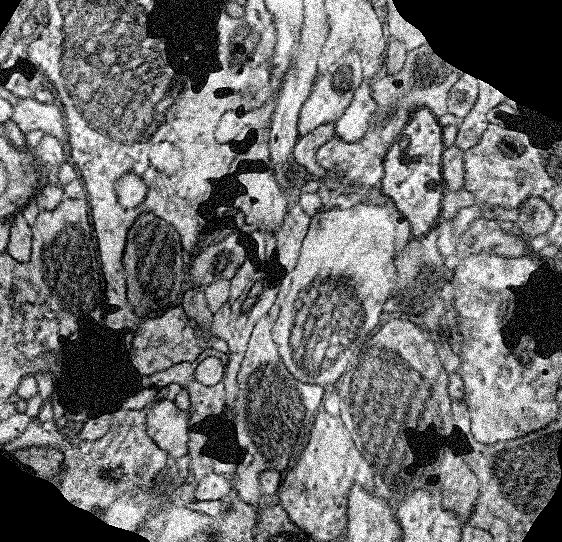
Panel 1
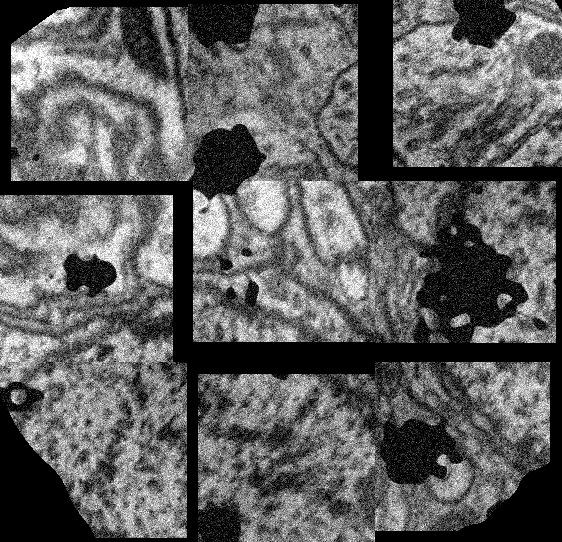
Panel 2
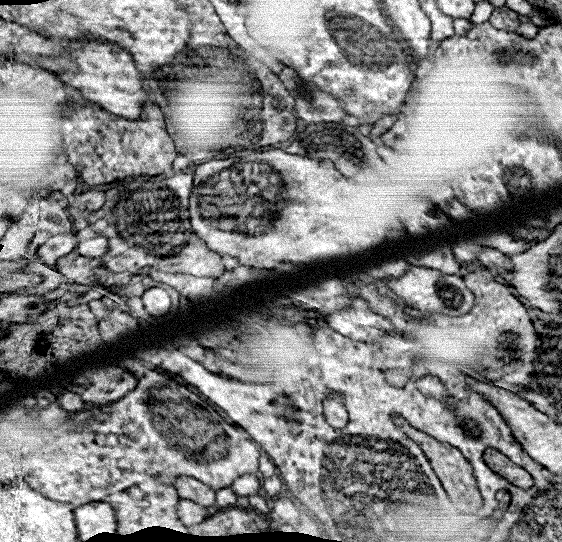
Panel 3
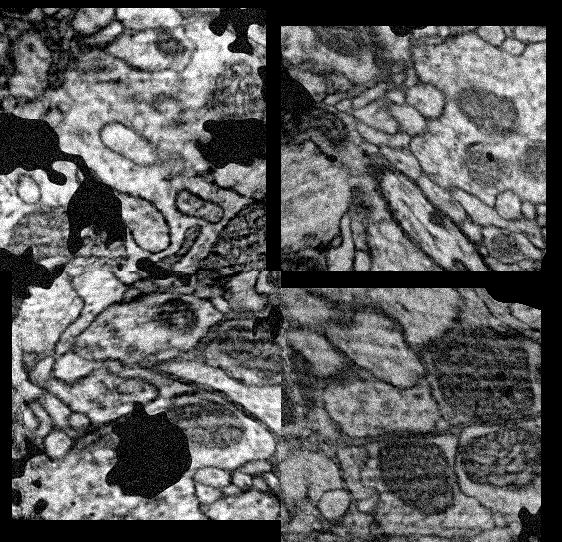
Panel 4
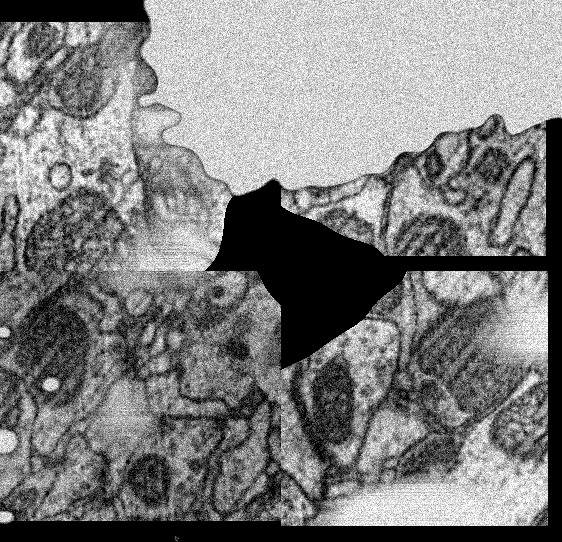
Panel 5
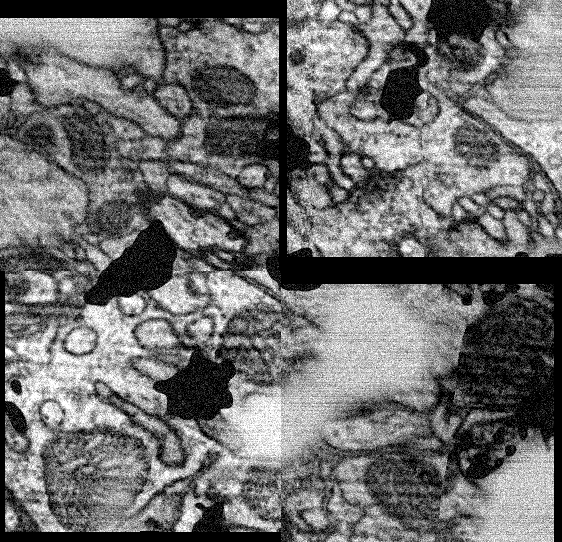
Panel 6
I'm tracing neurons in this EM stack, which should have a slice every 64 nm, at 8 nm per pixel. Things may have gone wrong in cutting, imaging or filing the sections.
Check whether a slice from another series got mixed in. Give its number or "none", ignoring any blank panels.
2

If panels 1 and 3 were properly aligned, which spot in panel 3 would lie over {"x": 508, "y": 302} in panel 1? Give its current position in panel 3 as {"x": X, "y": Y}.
{"x": 371, "y": 71}

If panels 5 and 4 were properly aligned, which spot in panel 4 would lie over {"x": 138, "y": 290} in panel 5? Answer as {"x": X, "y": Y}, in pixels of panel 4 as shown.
{"x": 322, "y": 493}

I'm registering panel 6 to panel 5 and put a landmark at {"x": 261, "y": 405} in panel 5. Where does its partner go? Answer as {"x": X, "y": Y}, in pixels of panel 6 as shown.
{"x": 324, "y": 111}

